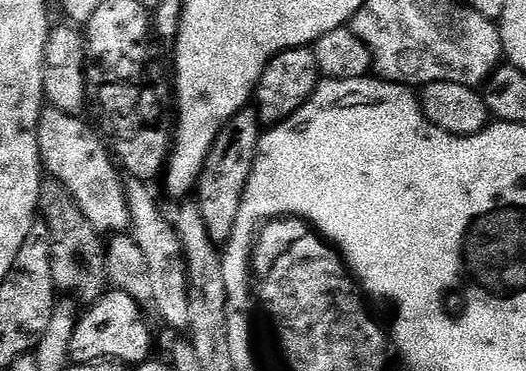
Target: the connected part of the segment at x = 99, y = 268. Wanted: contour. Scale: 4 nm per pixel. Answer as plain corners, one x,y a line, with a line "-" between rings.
43,178
38,209
50,234
52,281
63,296
73,296
79,304
94,303
106,294
106,243
103,236
87,221
73,197
55,179

